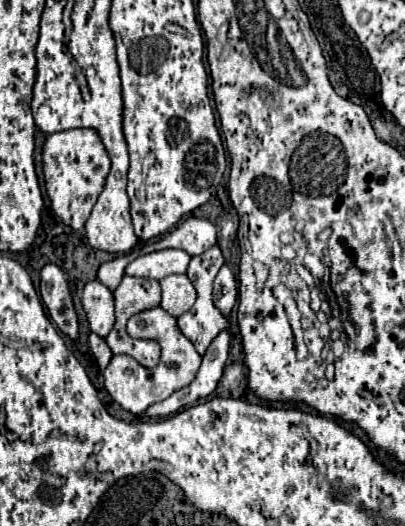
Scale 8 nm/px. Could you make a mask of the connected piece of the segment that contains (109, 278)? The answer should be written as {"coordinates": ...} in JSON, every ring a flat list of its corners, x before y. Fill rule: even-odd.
{"coordinates":[[136,246,132,252,124,254,124,256,118,256,118,258,114,258,114,260,110,260,110,262,104,262,104,264,100,266,100,270,98,270,98,280,111,291,114,291,119,286,122,276,124,276,124,268,126,268,132,260,136,260,138,256,142,256,142,254,144,254,144,252,138,252,138,246]]}

